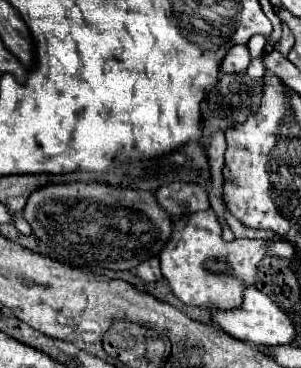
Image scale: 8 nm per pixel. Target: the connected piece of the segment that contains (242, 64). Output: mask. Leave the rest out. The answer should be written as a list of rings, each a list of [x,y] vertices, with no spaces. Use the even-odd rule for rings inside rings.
[[[234,45],[222,61],[222,71],[224,73],[242,73],[248,69],[250,61],[252,57],[248,51],[248,45]]]

